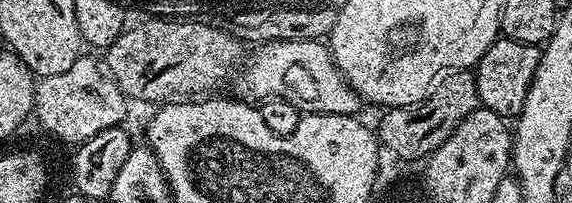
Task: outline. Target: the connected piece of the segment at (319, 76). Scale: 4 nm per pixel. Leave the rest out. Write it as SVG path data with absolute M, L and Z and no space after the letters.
M270 40L262 43L253 56L253 65L244 69L241 88L246 97L260 102L278 96L303 114L330 112L336 116L357 116L363 107L361 95L345 81L345 75L337 69L333 54L320 40L289 42Z

